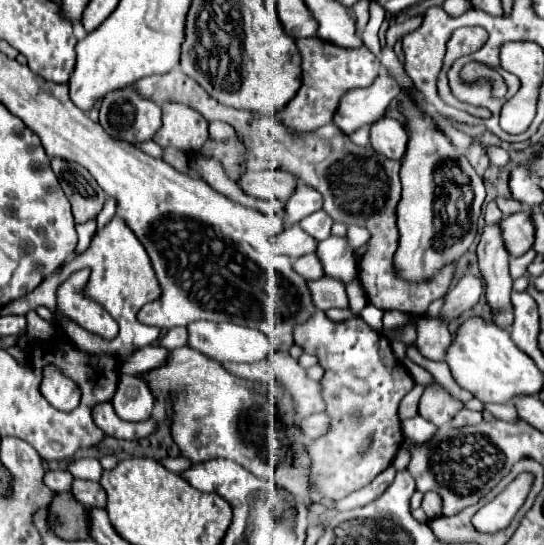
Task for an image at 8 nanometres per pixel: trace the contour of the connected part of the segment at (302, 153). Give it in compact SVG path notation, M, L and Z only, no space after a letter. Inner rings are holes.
M175 68L171 74L165 76L149 76L145 80L135 82L133 86L143 98L157 102L163 106L165 102L183 102L189 108L203 114L209 122L221 120L235 128L239 138L243 140L247 154L255 158L265 158L275 168L293 174L299 182L315 188L323 196L323 210L335 220L343 222L345 226L357 224L369 230L371 238L367 242L367 250L359 260L357 278L367 294L367 300L381 308L381 310L399 310L405 314L423 316L431 302L445 296L449 290L453 270L445 268L437 280L431 284L405 284L393 276L393 252L397 250L397 224L395 224L395 208L401 198L401 184L399 184L399 160L385 158L383 154L375 152L371 146L357 146L343 134L335 124L321 126L311 132L295 132L289 126L281 124L275 116L257 116L245 110L233 110L217 100L213 100L193 78L183 74Z

